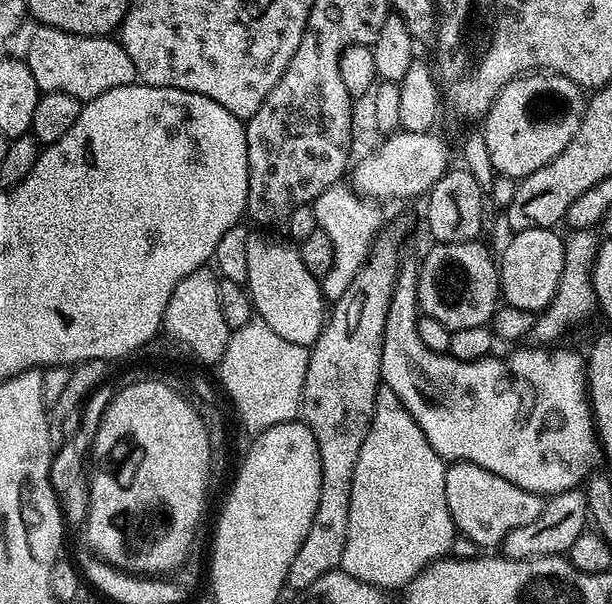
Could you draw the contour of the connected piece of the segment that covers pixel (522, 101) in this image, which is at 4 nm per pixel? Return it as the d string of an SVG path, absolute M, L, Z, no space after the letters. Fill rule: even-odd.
M525 73L502 88L492 108L482 120L482 132L493 169L514 180L542 169L570 141L582 125L586 95L580 86L565 75Z

